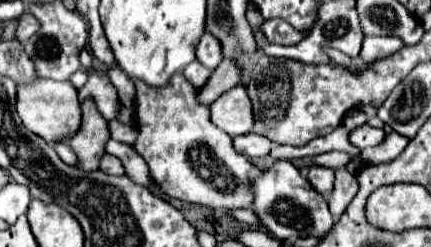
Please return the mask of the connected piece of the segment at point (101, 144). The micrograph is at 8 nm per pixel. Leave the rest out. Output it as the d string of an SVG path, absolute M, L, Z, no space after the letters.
M85 99L81 129L69 141L71 149L79 157L79 169L83 171L99 169L99 161L105 155L105 143L109 139L111 135L109 135L107 119L99 113L93 99Z

